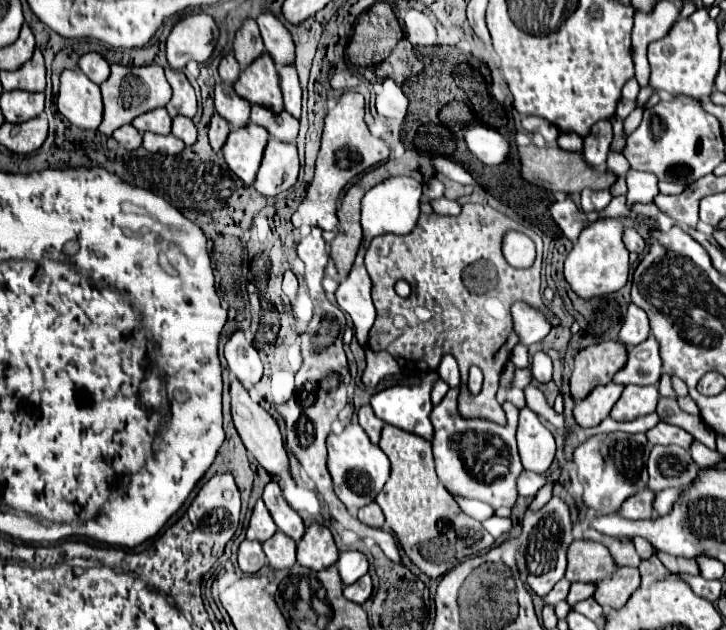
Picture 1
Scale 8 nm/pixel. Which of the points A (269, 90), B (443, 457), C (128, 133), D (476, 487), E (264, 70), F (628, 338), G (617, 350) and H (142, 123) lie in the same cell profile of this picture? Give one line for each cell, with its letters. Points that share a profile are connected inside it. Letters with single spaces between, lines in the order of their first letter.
A E
B D
C
F
G
H

